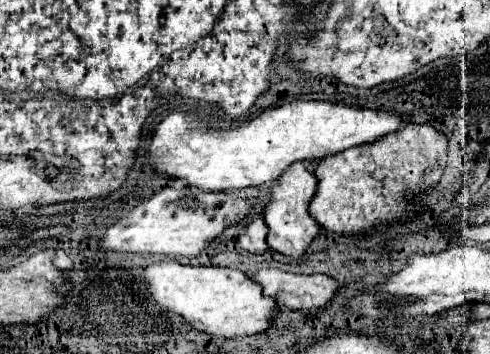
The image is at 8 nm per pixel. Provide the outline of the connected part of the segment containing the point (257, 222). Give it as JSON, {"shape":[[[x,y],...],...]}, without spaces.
{"shape":[[[251,214],[249,222],[241,224],[241,234],[239,234],[237,240],[239,240],[239,246],[243,250],[259,254],[259,252],[269,250],[269,246],[265,242],[265,236],[267,236],[267,226],[263,222],[263,216],[261,214]]]}

